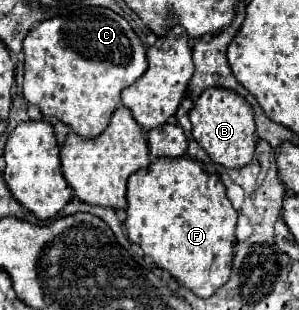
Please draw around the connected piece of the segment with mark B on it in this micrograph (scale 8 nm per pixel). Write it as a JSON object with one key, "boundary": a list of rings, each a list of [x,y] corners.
{"boundary":[[[207,88],[189,112],[189,120],[193,124],[193,138],[217,164],[225,168],[241,168],[251,162],[257,146],[257,134],[253,122],[253,108],[245,102],[245,98],[231,90]]]}

